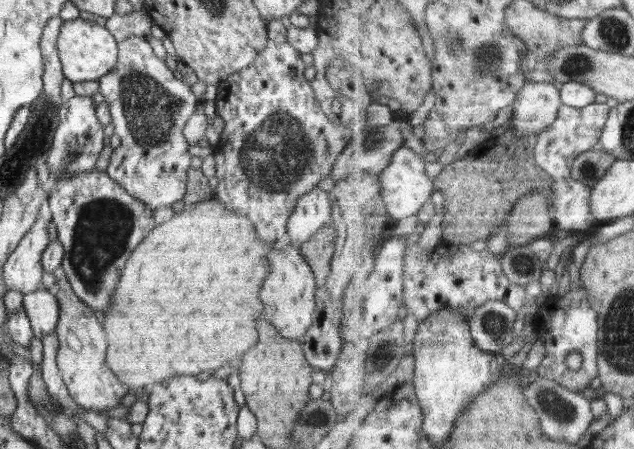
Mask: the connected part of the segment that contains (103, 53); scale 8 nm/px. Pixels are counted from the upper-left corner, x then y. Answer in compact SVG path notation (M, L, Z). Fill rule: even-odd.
M78 17L63 20L57 39L57 50L64 77L68 81L94 82L114 69L118 43L106 26Z

